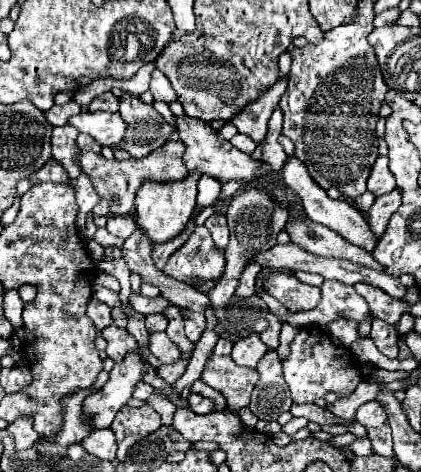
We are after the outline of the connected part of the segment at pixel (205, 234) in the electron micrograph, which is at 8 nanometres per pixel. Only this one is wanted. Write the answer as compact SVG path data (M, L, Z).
M196 227L190 239L168 259L164 273L178 281L192 283L192 279L220 279L224 273L224 251L218 249L210 231Z

